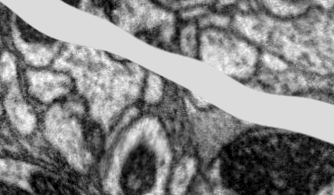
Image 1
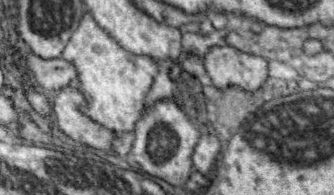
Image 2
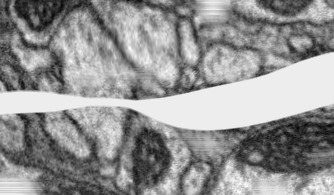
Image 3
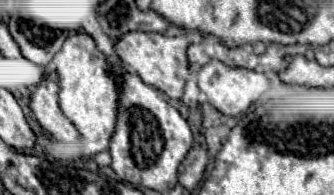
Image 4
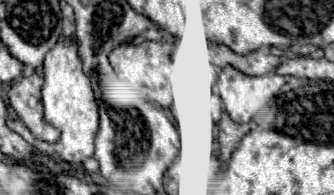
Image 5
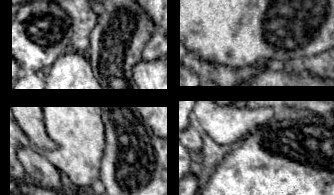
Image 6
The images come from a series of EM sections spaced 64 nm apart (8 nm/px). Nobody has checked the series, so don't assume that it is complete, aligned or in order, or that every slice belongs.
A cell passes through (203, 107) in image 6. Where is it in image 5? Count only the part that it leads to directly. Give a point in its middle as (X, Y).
(245, 98)

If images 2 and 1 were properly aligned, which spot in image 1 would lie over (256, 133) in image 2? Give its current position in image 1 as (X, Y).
(238, 158)

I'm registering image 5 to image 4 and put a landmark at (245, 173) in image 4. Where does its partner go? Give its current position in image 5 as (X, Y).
(258, 172)

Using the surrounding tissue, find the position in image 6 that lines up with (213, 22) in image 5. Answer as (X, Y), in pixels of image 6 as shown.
(216, 28)

